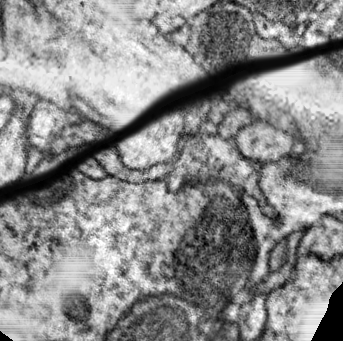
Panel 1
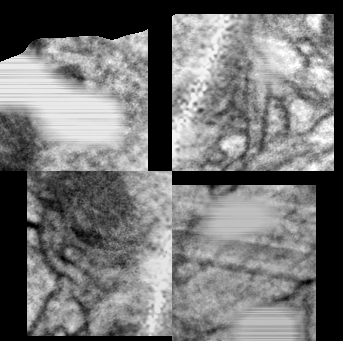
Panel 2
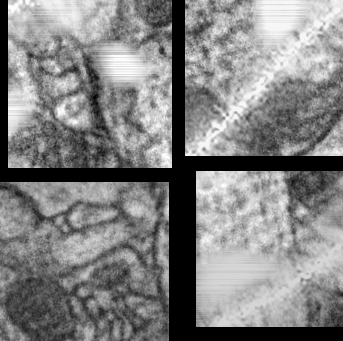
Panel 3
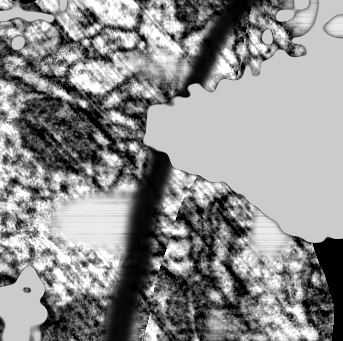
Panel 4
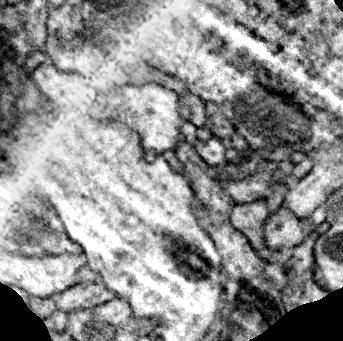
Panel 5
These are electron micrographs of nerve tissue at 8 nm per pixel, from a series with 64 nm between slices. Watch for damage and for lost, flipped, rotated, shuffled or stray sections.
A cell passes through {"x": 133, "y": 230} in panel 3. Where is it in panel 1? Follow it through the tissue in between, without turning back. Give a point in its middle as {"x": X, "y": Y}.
{"x": 7, "y": 159}

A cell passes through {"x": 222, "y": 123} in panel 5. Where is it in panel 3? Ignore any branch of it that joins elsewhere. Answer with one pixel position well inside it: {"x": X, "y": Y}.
{"x": 86, "y": 327}

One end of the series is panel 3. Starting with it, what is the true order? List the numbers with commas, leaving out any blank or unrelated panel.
3, 4, 1, 2, 5

